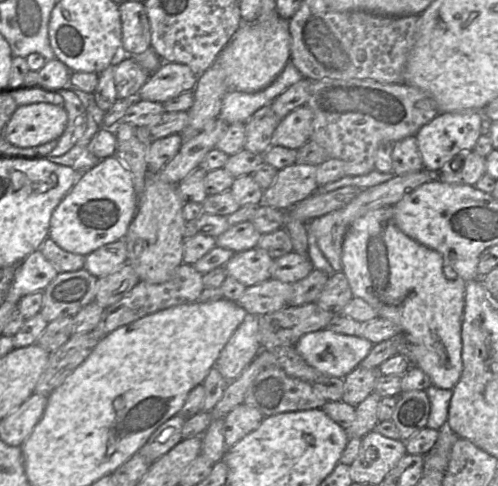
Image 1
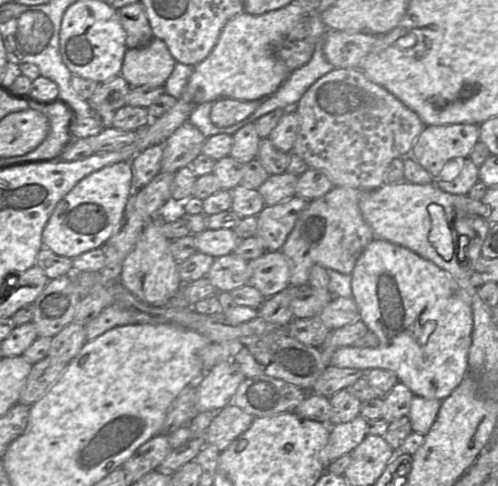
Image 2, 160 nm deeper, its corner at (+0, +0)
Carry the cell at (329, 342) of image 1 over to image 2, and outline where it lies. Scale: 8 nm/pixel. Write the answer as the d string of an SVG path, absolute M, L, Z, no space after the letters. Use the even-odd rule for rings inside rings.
M374 238L365 248L355 264L355 267L351 273L351 278L352 298L358 306L360 320L365 323L369 331L376 334L379 340L379 345L375 348L357 347L354 345L340 347L331 354L328 359L328 364L340 368L355 368L361 370L370 370L374 368L388 369L395 372L398 380L405 384L414 395L427 399L439 400L443 400L448 397L468 374L468 353L472 343L473 313L471 305L466 299L464 292L461 292L454 280L433 262L421 257L403 246L390 243L379 238Z

